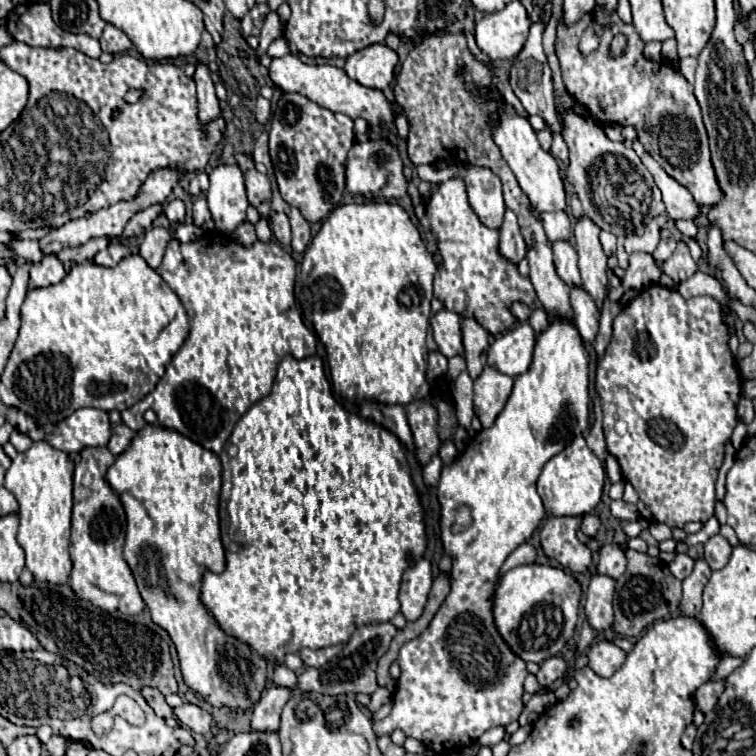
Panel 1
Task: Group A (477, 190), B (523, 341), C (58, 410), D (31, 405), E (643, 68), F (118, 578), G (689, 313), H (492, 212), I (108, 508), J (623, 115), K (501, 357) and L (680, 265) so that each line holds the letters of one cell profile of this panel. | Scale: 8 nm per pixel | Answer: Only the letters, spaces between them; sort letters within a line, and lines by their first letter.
A H
B K
C D
E J
F I
G
L

